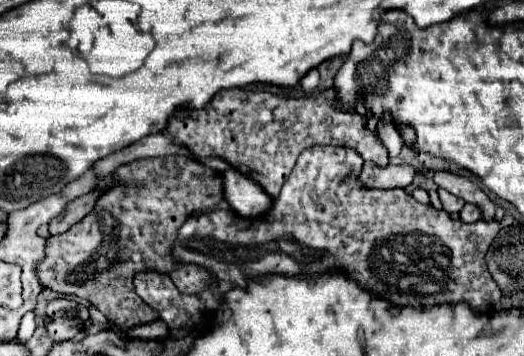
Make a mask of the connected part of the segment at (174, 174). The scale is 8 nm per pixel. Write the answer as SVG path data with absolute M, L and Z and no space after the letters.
M165 156L165 158L141 158L131 164L123 164L115 170L115 184L97 200L95 210L87 214L81 222L77 222L71 230L59 236L51 236L45 244L45 254L37 262L35 272L37 280L43 288L61 292L61 294L77 294L79 298L93 304L101 310L115 326L123 332L159 320L159 314L145 304L133 286L133 278L137 272L155 270L161 274L173 272L175 286L185 294L197 294L195 266L175 264L171 256L171 244L179 226L189 218L195 210L213 210L223 200L223 174L203 166L201 162L185 156Z

